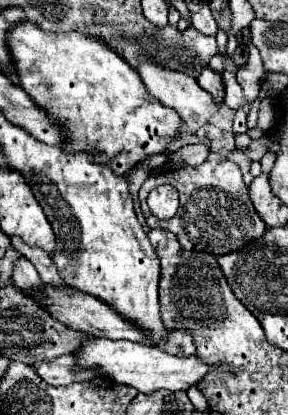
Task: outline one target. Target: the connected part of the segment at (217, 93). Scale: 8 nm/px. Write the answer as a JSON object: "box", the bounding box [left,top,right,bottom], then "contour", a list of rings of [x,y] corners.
{"box":[198,67,224,101],"contour":[[[206,67],[200,77],[198,77],[198,85],[202,89],[206,89],[216,101],[224,99],[224,81],[222,81],[222,73],[216,73],[212,67]]]}

